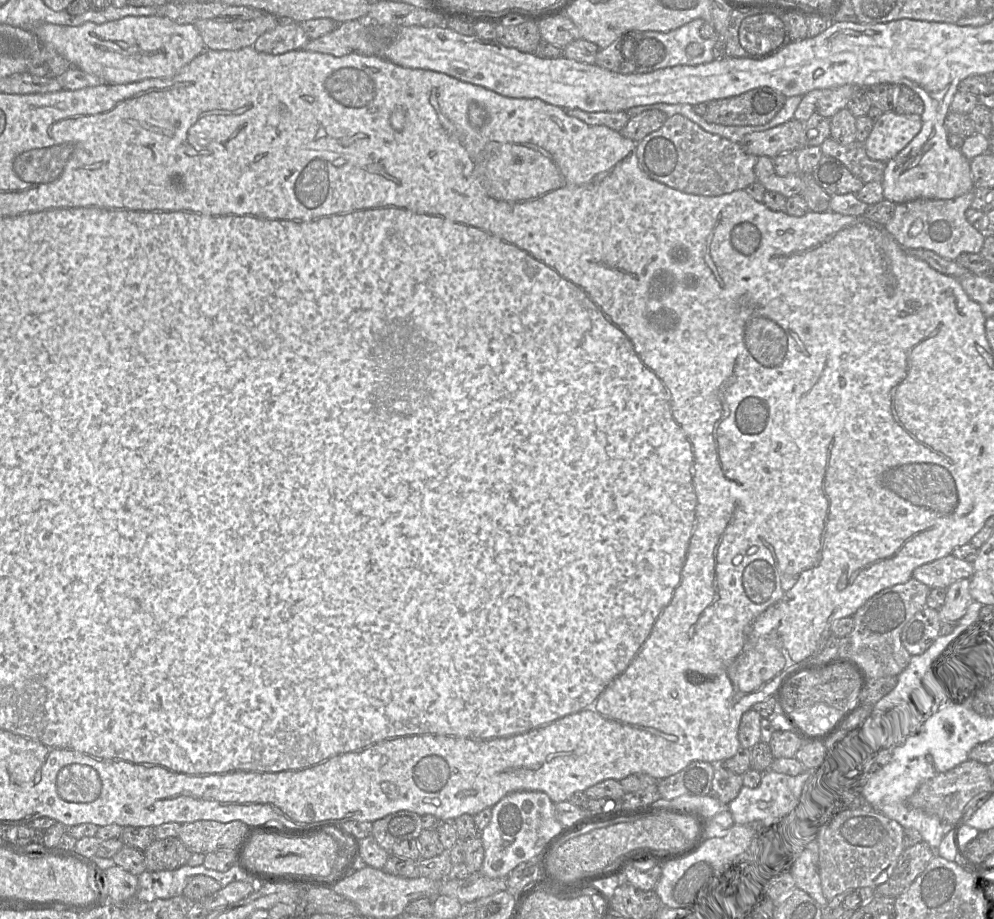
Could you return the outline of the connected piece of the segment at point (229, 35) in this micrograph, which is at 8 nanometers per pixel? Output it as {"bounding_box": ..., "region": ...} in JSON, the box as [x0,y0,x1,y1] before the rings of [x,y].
{"bounding_box":[194,13,280,51],"region":[[[264,13],[247,21],[199,20],[194,25],[207,50],[231,51],[253,46],[261,35],[280,23],[276,16]]]}

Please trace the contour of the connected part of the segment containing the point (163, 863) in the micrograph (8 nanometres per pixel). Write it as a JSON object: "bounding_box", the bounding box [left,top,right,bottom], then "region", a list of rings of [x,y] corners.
{"bounding_box":[144,837,192,871],"region":[[[179,837],[154,840],[144,851],[146,871],[170,871],[186,865],[192,852]]]}

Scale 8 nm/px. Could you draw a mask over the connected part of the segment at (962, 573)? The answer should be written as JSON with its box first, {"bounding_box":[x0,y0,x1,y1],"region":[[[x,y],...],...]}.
{"bounding_box":[912,555,973,588],"region":[[[947,555],[933,562],[916,568],[912,578],[922,582],[929,588],[947,588],[960,579],[971,578],[973,563]]]}

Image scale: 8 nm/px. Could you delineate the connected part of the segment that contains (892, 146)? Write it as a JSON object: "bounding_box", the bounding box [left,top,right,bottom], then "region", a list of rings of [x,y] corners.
{"bounding_box":[864,111,921,162],"region":[[[889,111],[875,122],[864,142],[870,159],[887,162],[896,156],[921,130],[920,115],[904,115]]]}

